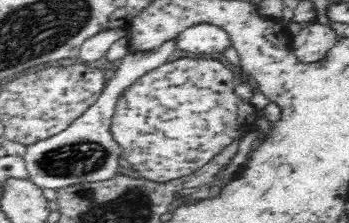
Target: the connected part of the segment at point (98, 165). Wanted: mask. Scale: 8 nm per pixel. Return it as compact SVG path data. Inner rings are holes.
M175 37L149 52L135 52L124 56L115 74L109 80L105 80L106 83L99 98L79 118L59 134L39 140L26 148L23 158L26 160L27 171L29 171L28 179L42 189L51 188L57 191L75 184L101 182L101 180L115 178L119 174L117 162L119 162L119 156L122 156L123 148L111 134L111 119L119 97L141 76L169 62L177 49L178 40Z

